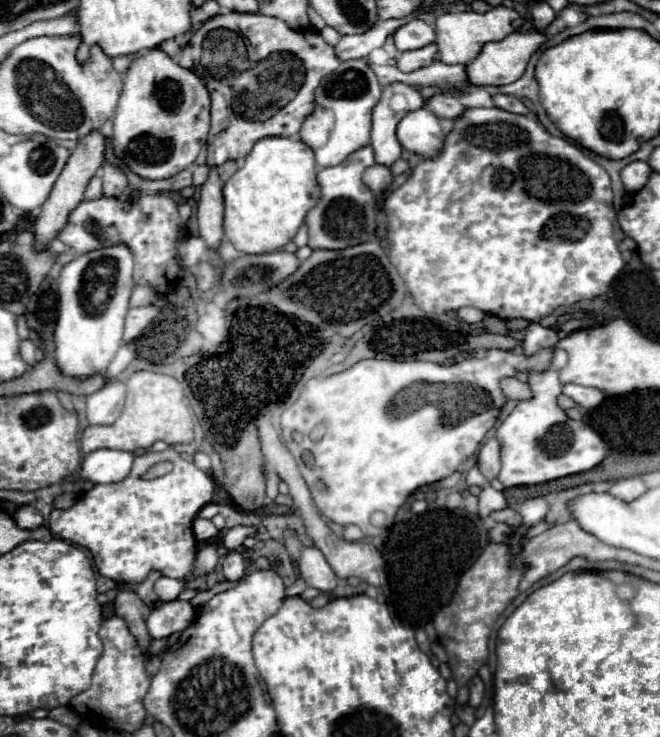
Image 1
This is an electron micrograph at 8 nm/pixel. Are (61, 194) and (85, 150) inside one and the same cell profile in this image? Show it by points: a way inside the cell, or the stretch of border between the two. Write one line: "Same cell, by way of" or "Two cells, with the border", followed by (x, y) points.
Same cell, by way of (76, 174)

